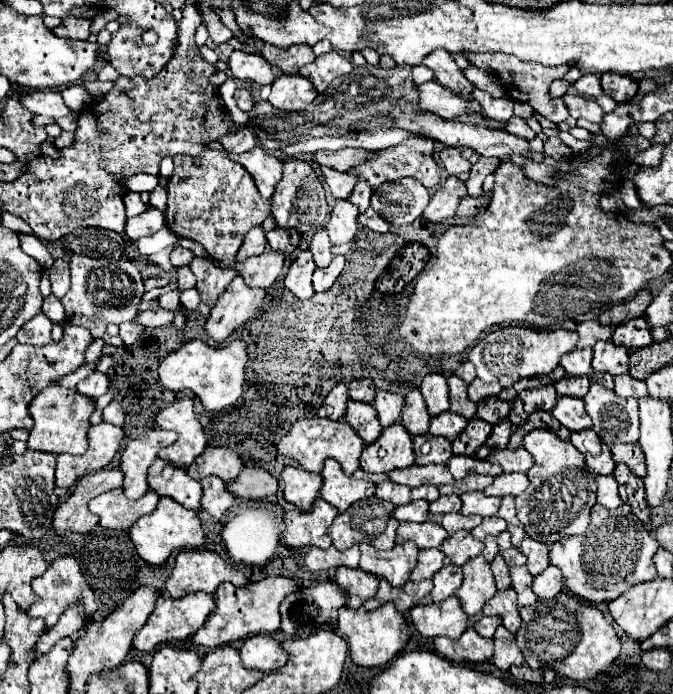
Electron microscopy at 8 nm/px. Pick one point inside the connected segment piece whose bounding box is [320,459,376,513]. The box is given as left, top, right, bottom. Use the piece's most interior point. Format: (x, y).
(338, 489)

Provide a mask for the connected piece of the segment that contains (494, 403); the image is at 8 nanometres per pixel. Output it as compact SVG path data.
M488 397L478 403L478 417L490 425L504 421L510 413L510 403L500 401L498 397Z

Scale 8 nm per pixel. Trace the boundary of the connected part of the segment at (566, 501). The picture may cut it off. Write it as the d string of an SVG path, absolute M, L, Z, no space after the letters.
M534 429L524 437L522 445L534 459L534 467L528 471L530 485L516 497L516 513L528 537L548 545L560 537L584 533L590 523L590 509L596 503L596 481L584 469L584 457L570 441L560 441L546 429Z

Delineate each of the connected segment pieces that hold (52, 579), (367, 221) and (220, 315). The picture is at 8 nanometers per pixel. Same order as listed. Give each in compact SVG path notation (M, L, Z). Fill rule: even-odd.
M60 557L56 559L42 577L36 577L32 581L32 591L34 595L38 595L40 599L36 599L36 603L26 611L30 617L42 617L46 621L46 629L50 629L52 625L56 625L56 621L60 619L60 615L74 603L84 603L84 613L86 613L86 623L84 623L84 631L90 627L90 623L94 621L94 613L96 613L96 601L94 601L94 593L88 587L84 573L78 565L78 561L74 557Z
M368 207L366 213L362 213L362 215L358 217L358 223L360 223L362 227L374 231L374 233L386 233L386 231L390 229L390 225L388 225L384 219L380 219L378 213L376 213L372 207Z
M234 277L228 285L224 297L220 297L220 305L212 309L204 331L206 335L220 345L230 333L234 333L242 323L246 323L262 305L266 297L264 289L248 289L240 277Z

